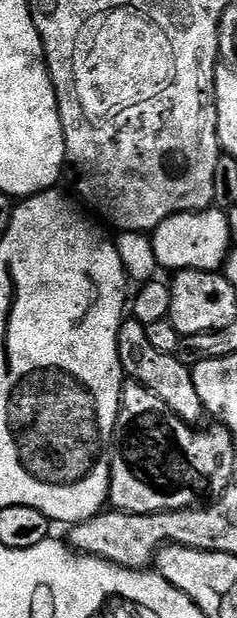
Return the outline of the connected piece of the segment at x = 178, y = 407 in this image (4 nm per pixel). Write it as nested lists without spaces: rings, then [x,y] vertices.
[[[132,319],[122,321],[117,342],[119,343],[121,371],[130,382],[141,385],[147,391],[154,393],[163,403],[167,403],[167,407],[175,416],[189,425],[196,426],[197,420],[206,416],[203,403],[199,399],[199,391],[195,391],[192,368],[184,365],[176,355],[164,353],[154,347],[147,339],[144,325]]]

